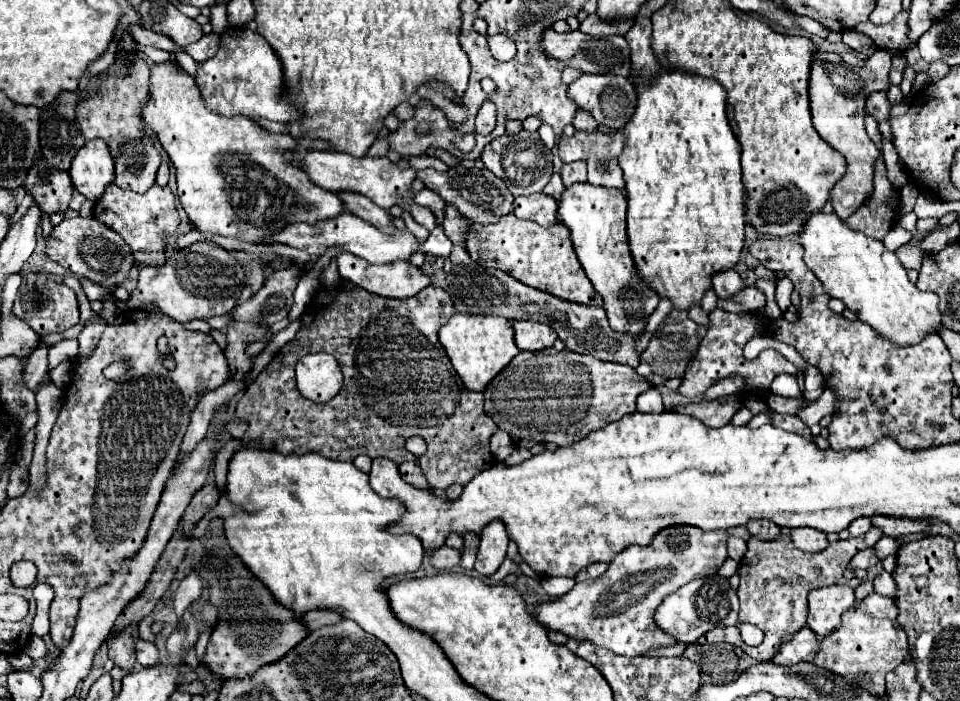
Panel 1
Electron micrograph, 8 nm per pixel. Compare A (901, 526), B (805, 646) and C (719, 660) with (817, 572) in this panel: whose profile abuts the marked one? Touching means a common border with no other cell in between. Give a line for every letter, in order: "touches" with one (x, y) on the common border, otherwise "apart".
A: touches (879, 527)
B: touches (786, 638)
C: touches (730, 645)

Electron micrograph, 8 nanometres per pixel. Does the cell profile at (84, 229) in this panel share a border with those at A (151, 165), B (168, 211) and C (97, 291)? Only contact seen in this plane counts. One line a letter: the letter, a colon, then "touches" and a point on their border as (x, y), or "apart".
A: apart
B: touches (118, 235)
C: touches (97, 284)

